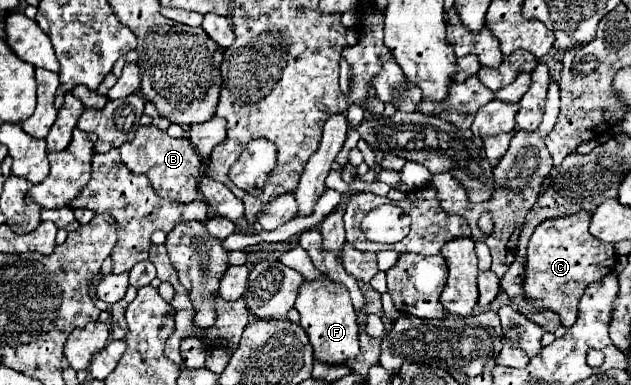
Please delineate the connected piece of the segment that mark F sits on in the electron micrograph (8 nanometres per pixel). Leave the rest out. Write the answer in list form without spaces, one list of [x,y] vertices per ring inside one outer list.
[[[327,278],[305,282],[299,290],[295,308],[301,314],[299,324],[309,336],[309,342],[315,352],[315,360],[331,366],[341,366],[349,358],[355,358],[359,354],[357,314],[351,306],[351,298],[347,296],[347,288],[339,288],[339,284],[331,284],[331,280]]]

